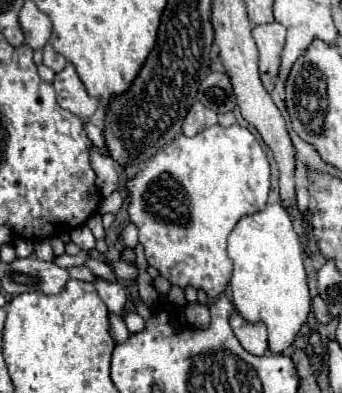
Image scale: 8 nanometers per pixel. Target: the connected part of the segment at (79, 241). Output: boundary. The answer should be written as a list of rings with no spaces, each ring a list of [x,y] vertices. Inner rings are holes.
[[[86,225],[76,227],[76,229],[70,233],[70,239],[72,239],[80,249],[84,249],[84,251],[94,249],[94,245],[96,245],[96,239],[94,239],[92,231],[90,231]]]

